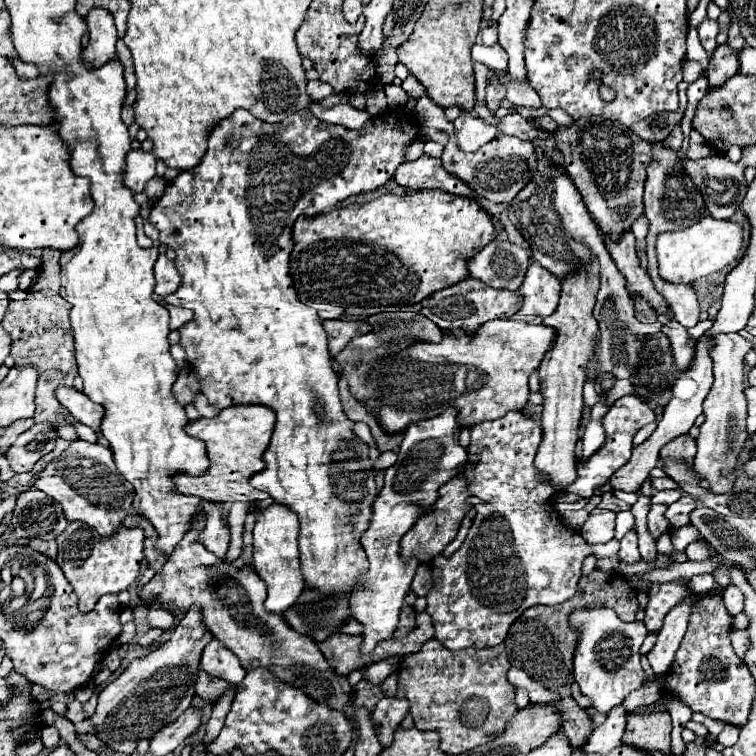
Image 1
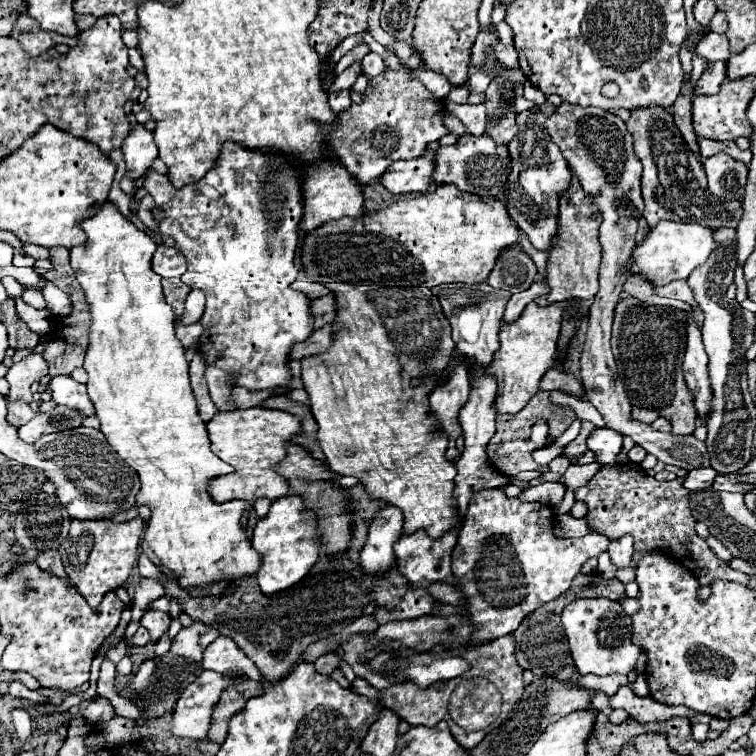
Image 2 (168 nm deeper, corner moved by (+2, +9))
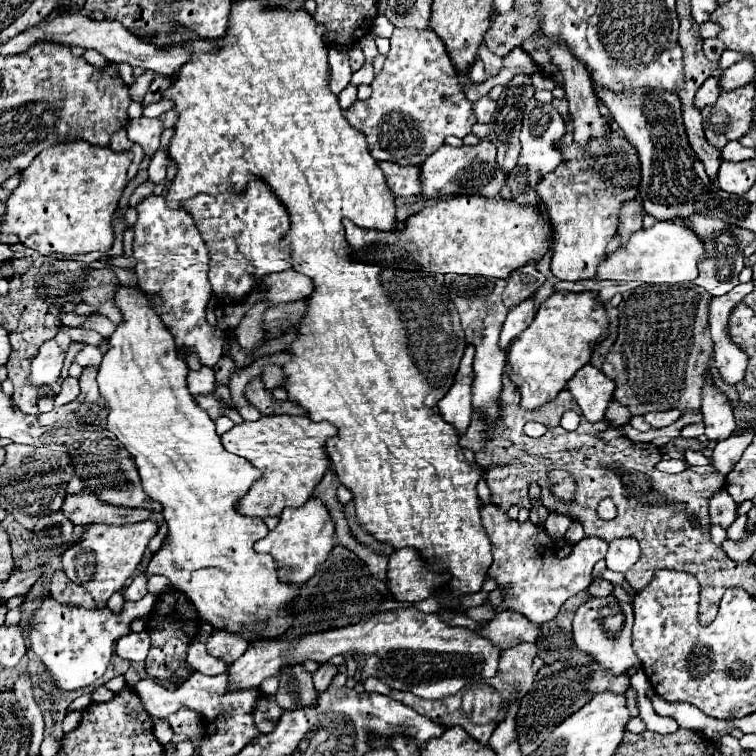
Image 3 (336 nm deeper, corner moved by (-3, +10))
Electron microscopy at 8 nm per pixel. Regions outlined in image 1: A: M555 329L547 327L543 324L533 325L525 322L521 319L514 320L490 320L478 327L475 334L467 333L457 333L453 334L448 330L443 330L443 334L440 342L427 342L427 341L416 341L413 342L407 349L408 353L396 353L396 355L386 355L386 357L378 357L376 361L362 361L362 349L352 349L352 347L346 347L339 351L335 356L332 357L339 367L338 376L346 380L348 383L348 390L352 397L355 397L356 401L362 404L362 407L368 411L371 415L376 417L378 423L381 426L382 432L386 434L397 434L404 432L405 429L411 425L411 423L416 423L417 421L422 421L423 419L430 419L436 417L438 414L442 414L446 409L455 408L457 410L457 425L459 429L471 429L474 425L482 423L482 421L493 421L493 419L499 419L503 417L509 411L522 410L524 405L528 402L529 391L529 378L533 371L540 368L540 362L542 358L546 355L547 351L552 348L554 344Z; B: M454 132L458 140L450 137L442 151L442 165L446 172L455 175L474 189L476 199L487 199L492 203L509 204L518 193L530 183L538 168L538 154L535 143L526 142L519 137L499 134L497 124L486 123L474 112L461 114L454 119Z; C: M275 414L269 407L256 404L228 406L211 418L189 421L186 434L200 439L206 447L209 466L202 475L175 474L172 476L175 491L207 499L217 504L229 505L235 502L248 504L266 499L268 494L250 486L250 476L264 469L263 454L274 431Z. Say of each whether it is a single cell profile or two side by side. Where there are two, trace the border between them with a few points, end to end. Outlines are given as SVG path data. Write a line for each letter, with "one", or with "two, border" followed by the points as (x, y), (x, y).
A: one
B: two, border (499, 135), (496, 135), (471, 152), (459, 150)
C: one

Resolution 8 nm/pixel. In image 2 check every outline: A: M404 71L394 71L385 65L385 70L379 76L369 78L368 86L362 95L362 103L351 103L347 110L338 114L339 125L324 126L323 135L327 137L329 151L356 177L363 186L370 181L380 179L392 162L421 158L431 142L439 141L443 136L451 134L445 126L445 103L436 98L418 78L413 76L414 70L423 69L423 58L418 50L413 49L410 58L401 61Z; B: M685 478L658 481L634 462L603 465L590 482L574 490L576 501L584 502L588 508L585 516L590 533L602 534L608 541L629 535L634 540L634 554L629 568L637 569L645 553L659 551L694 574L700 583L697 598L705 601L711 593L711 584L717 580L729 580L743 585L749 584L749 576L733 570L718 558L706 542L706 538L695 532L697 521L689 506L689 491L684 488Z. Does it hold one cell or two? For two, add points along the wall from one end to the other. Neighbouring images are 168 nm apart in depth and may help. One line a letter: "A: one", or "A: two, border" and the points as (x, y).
A: one
B: one

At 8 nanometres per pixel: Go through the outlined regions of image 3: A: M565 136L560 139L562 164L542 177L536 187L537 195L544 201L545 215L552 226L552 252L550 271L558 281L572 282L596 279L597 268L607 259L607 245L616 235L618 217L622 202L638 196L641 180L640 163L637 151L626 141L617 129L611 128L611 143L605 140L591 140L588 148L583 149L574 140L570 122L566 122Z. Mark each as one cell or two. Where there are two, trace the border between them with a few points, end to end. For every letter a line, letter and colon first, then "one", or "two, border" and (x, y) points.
A: one

